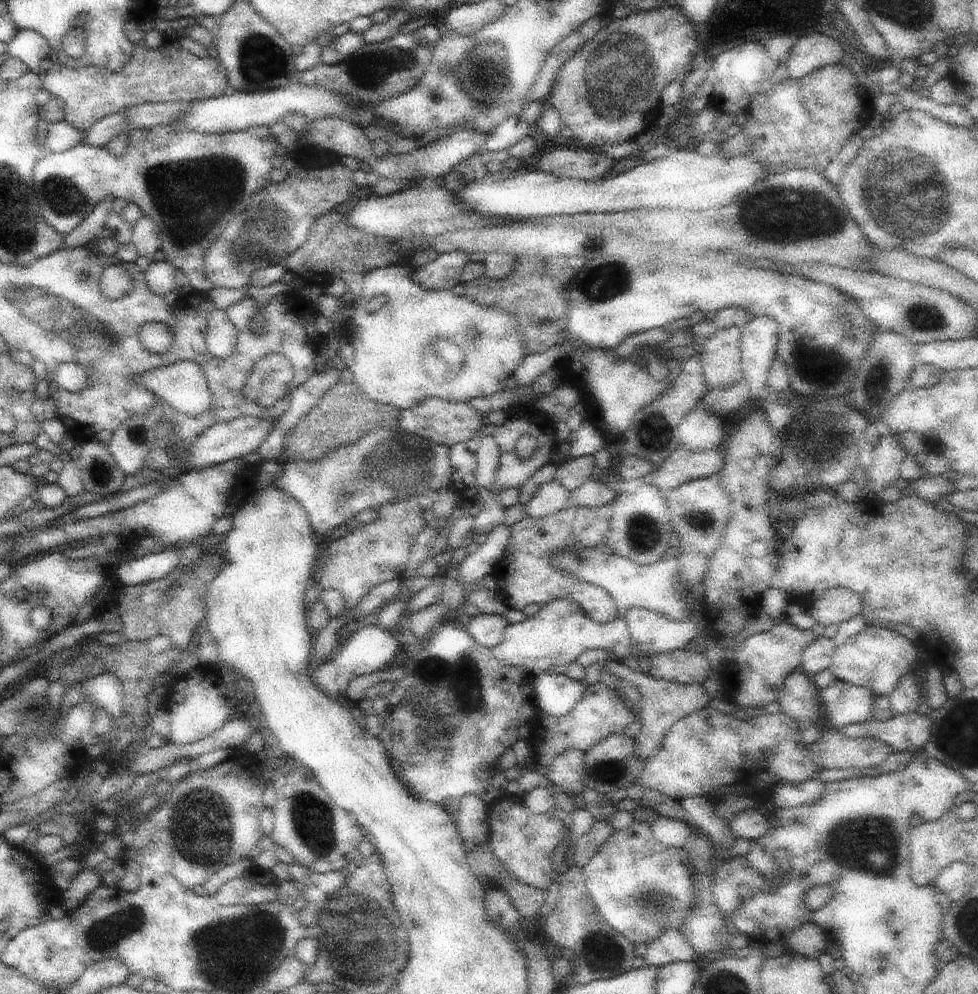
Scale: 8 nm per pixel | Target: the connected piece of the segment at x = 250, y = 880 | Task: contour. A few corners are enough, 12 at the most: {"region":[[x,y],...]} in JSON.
{"region":[[249,868],[225,882],[221,906],[257,906],[277,900],[273,872]]}

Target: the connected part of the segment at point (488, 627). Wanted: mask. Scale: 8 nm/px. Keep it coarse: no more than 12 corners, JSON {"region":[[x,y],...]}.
{"region":[[479,614],[467,630],[475,642],[495,648],[503,640],[505,616]]}

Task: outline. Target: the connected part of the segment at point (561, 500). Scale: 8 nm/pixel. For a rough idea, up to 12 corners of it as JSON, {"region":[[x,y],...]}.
{"region":[[557,480],[541,486],[525,506],[527,518],[547,518],[569,506]]}

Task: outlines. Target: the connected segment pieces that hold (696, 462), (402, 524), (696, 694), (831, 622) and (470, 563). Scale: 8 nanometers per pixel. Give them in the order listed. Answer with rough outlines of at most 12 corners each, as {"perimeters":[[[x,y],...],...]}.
{"perimeters":[[[679,446],[647,476],[659,492],[717,476],[719,448],[693,454]],[[415,498],[329,544],[317,588],[351,610],[403,580],[427,516]],[[621,660],[605,670],[635,686],[643,726],[631,740],[645,764],[679,718],[709,704],[701,684],[681,686],[633,672]],[[829,588],[807,612],[825,628],[863,612],[847,588]],[[501,524],[457,568],[471,590],[495,570],[511,528]]]}

